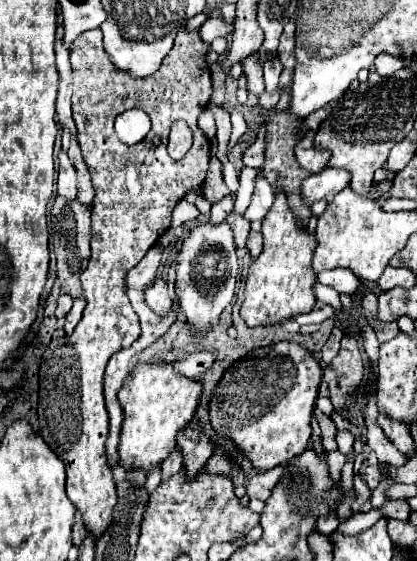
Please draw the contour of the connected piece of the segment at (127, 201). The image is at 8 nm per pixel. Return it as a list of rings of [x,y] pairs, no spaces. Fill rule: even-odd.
[[[100,29],[84,31],[82,35],[78,35],[78,39],[70,47],[70,59],[72,59],[72,69],[74,69],[72,113],[74,113],[74,121],[78,127],[80,149],[82,149],[84,161],[90,169],[92,183],[96,189],[96,195],[92,201],[92,257],[90,257],[88,269],[82,273],[82,289],[84,289],[86,309],[84,309],[80,323],[76,325],[76,329],[72,331],[72,335],[66,343],[58,343],[54,347],[50,343],[42,355],[38,417],[40,417],[40,433],[42,433],[44,441],[66,463],[68,499],[82,513],[88,531],[96,537],[102,535],[108,529],[108,525],[112,523],[112,509],[118,501],[114,475],[106,463],[106,451],[104,451],[104,441],[108,435],[108,411],[104,407],[104,395],[102,395],[104,369],[106,369],[108,359],[116,351],[120,351],[122,347],[130,347],[140,337],[140,321],[126,297],[124,275],[146,255],[146,251],[170,227],[170,213],[176,207],[176,203],[182,201],[190,189],[202,187],[202,183],[206,179],[208,161],[210,161],[210,141],[198,129],[196,119],[198,119],[200,111],[204,111],[204,107],[208,105],[210,95],[212,95],[210,67],[206,63],[208,51],[210,51],[210,45],[202,41],[198,29],[192,29],[192,31],[180,29],[176,43],[174,43],[170,55],[162,61],[162,67],[158,69],[158,73],[152,77],[146,77],[146,79],[132,79],[128,73],[112,67],[106,51],[102,47],[102,31]],[[128,109],[142,109],[152,119],[150,133],[146,135],[144,141],[140,141],[136,145],[124,145],[114,133],[114,119]],[[178,119],[184,119],[188,123],[188,127],[194,133],[194,143],[184,159],[174,161],[168,157],[166,143],[168,143],[170,127]],[[154,135],[162,137],[162,145],[158,145],[158,147],[152,145]]]

